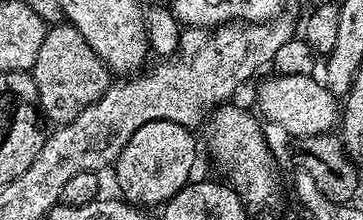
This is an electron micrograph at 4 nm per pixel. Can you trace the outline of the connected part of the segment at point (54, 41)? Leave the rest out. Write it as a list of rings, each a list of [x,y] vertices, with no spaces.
[[[66,22],[48,27],[45,42],[41,42],[41,54],[37,54],[33,75],[39,95],[39,111],[50,123],[52,120],[52,125],[55,126],[67,124],[73,118],[77,118],[77,114],[81,114],[81,110],[85,110],[93,102],[97,102],[97,98],[101,98],[101,94],[105,94],[105,90],[113,83],[111,69],[105,66],[105,62],[101,62],[101,58],[93,50],[93,46],[89,46],[89,42],[85,42],[85,38],[81,38],[79,31]]]

